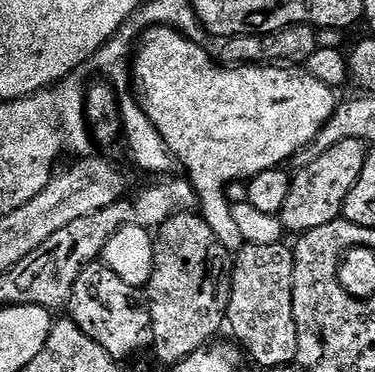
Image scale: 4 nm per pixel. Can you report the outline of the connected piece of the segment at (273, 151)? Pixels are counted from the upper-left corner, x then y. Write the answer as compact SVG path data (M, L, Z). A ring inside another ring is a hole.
M150 26L146 32L141 35L134 51L133 61L129 66L129 74L133 79L134 97L137 99L139 106L147 113L149 120L153 120L153 124L157 128L157 132L161 132L161 140L166 144L167 150L175 157L176 163L183 166L182 173L185 175L195 194L199 197L198 213L203 215L205 224L209 224L209 228L213 228L213 236L217 236L217 240L221 240L221 244L229 252L238 252L245 245L241 232L237 229L237 220L233 220L231 215L232 203L227 202L227 185L230 182L242 183L249 180L253 176L257 176L266 170L274 170L282 167L284 164L290 163L294 159L298 150L303 150L314 140L326 122L333 116L337 105L336 91L332 87L321 84L321 80L317 80L313 75L304 72L299 68L288 68L283 64L248 64L246 66L230 66L220 64L211 59L211 54L205 47L199 46L198 41L186 38L179 31L169 28L168 26Z

